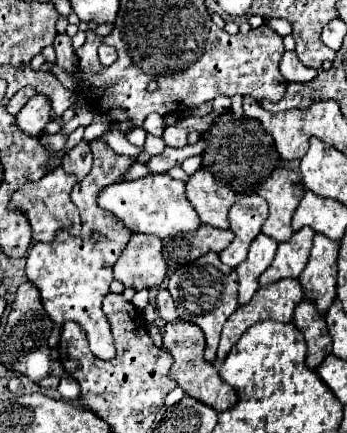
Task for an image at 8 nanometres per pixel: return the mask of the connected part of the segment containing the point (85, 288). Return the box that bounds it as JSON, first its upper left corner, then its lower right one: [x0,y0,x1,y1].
[26,139,136,359]

